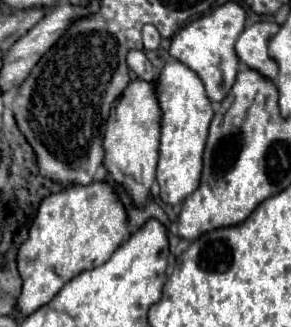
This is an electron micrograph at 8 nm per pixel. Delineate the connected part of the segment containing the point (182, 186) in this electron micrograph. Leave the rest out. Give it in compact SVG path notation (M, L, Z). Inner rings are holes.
M178 60L168 62L158 78L156 78L156 96L162 110L162 130L160 130L160 158L158 158L158 172L156 182L160 184L160 198L164 204L176 206L180 204L190 192L194 192L200 184L202 172L202 154L206 146L208 126L214 116L212 104L202 88L202 80L190 72Z

